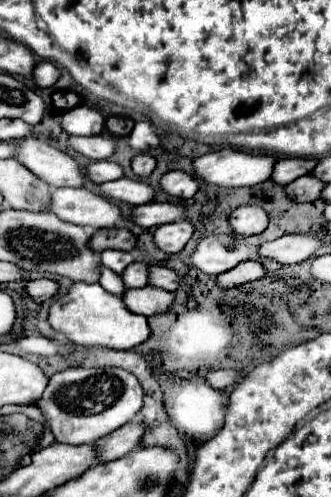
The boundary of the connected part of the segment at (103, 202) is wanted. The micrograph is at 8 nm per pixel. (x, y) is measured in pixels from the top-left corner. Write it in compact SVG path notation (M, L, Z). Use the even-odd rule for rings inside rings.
M55 188L51 192L51 212L63 222L93 228L115 228L123 218L117 204L87 188Z

